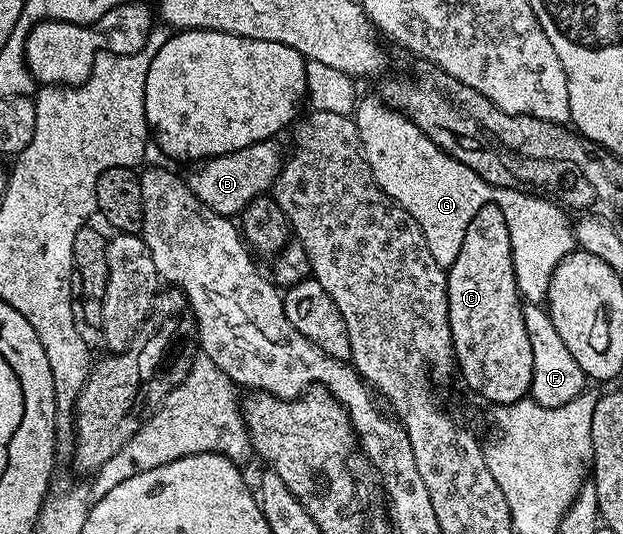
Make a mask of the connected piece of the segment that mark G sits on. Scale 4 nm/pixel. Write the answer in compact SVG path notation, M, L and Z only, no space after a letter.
M367 98L364 102L362 99L353 115L363 158L373 172L376 185L388 194L395 205L417 220L425 236L425 244L429 244L429 252L433 252L433 260L445 268L451 267L453 260L457 260L457 252L461 252L461 244L473 216L477 216L485 203L496 202L509 228L513 272L520 295L528 303L542 303L547 296L553 268L566 254L576 249L573 228L569 222L567 224L567 218L562 214L564 211L554 201L538 193L489 185L477 176L477 172L473 172L473 168L437 148L437 144L433 144L433 140L429 140L417 124L375 98Z

